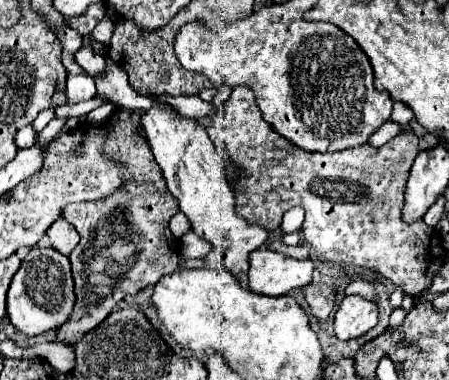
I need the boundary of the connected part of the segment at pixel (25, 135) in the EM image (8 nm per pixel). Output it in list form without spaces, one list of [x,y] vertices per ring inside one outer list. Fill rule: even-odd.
[[[28,125],[28,127],[22,127],[18,133],[16,133],[16,145],[18,145],[18,149],[24,149],[24,147],[32,147],[34,143],[36,143],[36,133],[34,133],[34,129],[32,129],[32,125]]]

